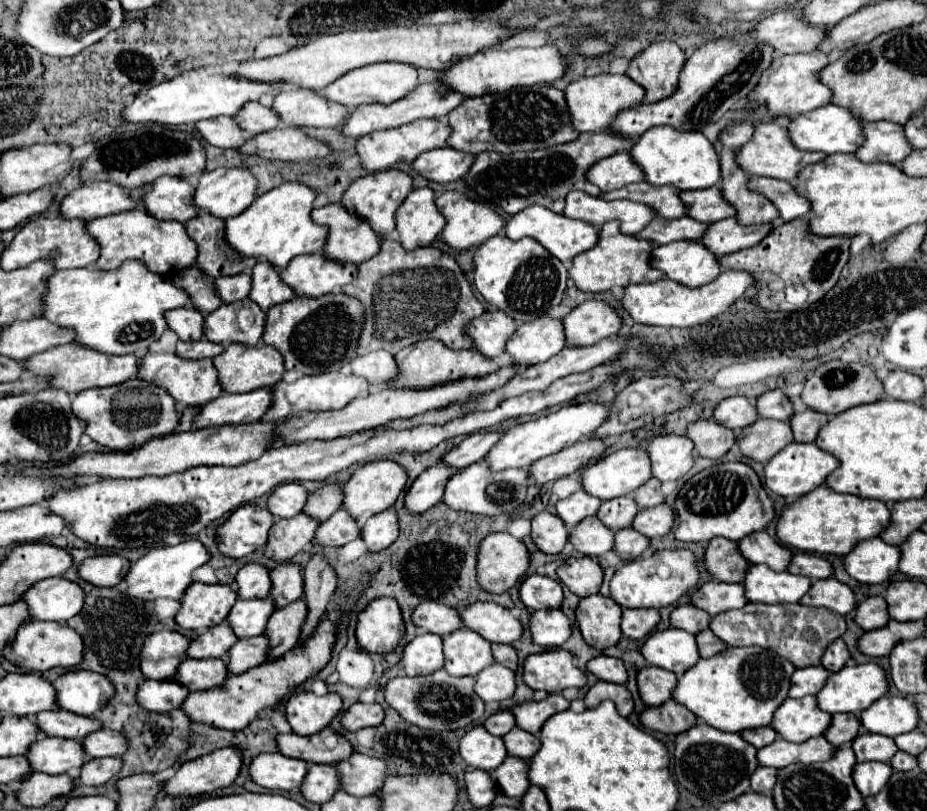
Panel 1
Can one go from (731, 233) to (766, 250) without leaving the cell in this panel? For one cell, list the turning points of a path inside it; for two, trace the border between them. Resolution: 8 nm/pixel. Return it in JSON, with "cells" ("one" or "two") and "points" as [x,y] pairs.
{"cells":"two","points":[[717,257],[733,254],[741,249],[750,248],[750,246],[758,244],[770,233],[773,224]]}

